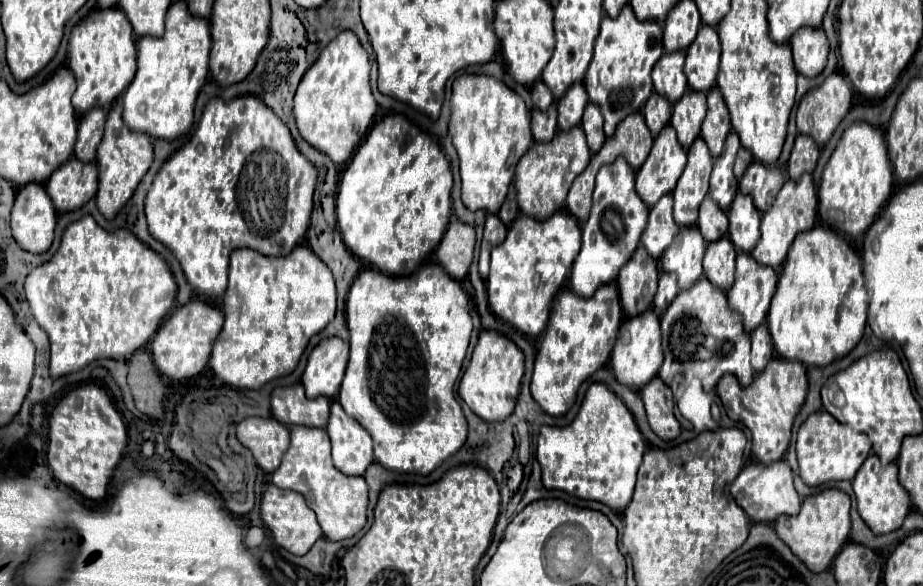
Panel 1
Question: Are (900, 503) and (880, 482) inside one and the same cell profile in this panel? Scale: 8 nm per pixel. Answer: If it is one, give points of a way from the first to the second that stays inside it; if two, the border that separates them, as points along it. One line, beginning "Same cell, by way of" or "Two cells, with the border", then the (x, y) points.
Same cell, by way of (896, 488)

